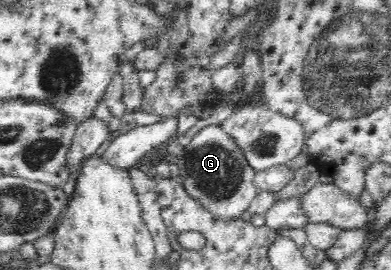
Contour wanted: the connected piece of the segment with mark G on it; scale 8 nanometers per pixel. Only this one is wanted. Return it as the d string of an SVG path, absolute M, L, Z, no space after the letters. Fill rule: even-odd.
M208 125L191 138L190 144L180 149L177 163L186 193L216 219L240 219L259 194L254 185L257 173L220 125Z

